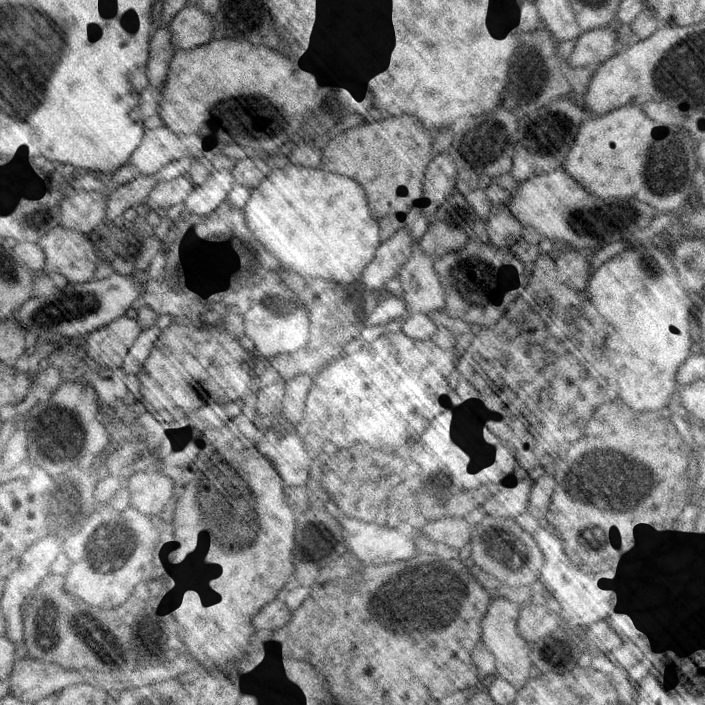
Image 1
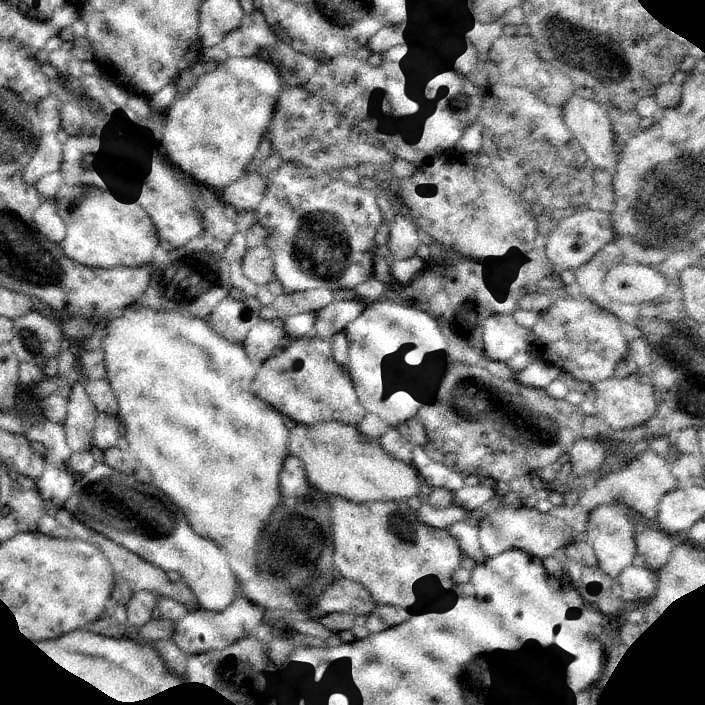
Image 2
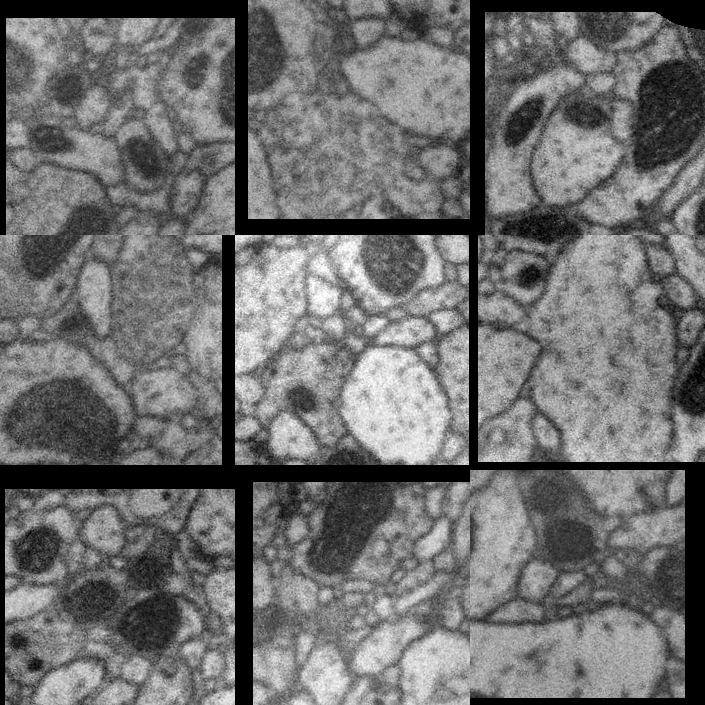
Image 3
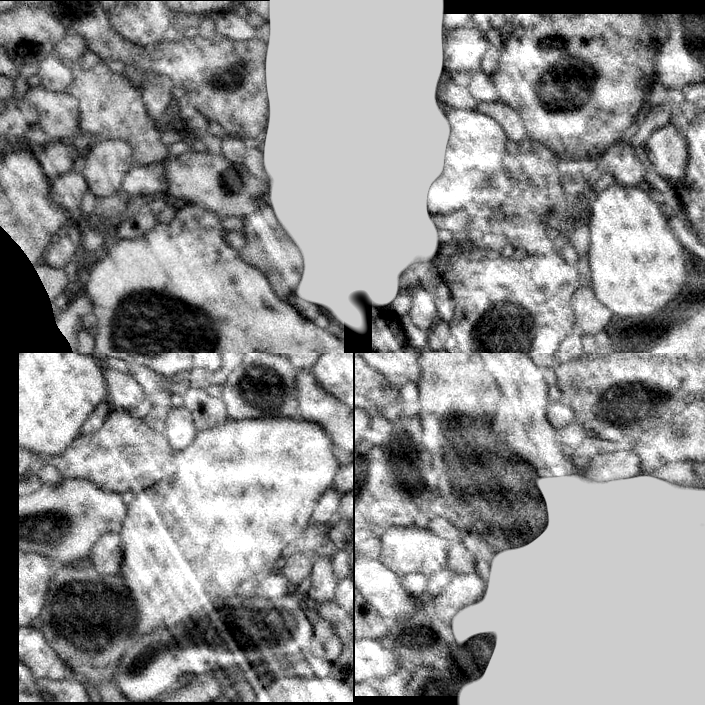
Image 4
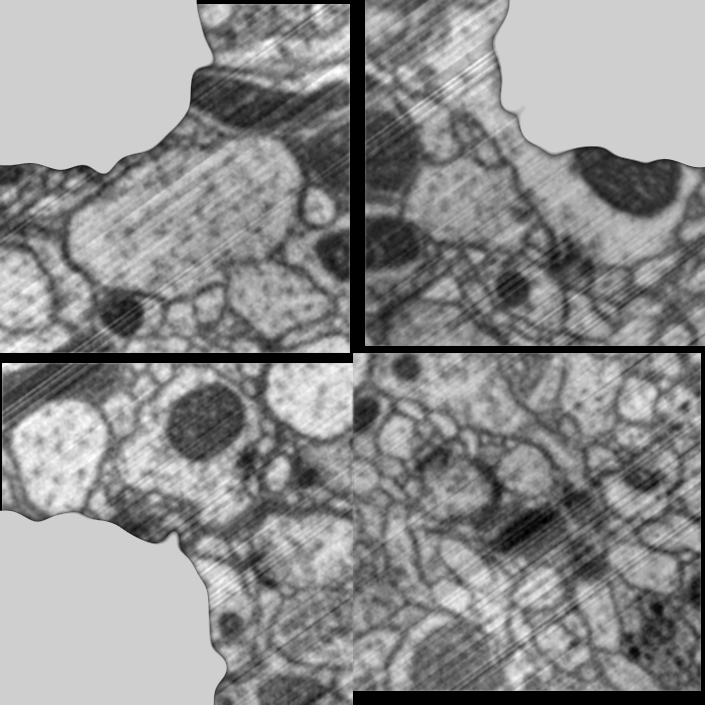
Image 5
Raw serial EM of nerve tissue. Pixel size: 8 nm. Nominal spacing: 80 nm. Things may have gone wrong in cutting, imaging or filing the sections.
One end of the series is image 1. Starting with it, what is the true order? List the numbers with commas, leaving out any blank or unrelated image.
1, 3, 2, 4, 5

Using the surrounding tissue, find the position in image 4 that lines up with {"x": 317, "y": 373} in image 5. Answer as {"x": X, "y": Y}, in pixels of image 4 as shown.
{"x": 63, "y": 404}

